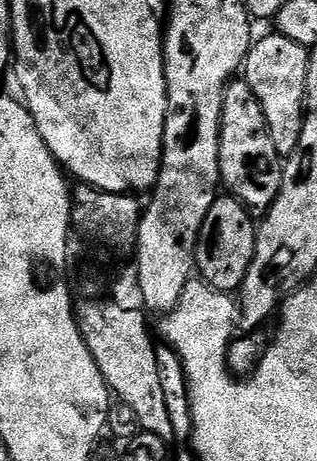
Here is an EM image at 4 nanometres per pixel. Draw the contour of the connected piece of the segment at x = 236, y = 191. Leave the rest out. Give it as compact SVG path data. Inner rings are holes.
M242 79L229 81L220 120L220 179L223 188L249 210L266 211L274 203L284 178L282 154L274 147L262 103Z

